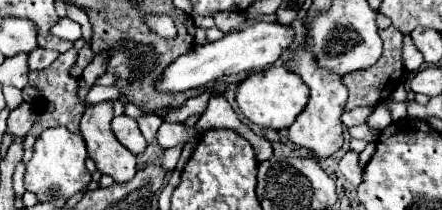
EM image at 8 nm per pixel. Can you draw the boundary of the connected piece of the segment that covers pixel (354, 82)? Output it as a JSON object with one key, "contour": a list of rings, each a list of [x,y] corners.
{"contour":[[[393,25],[387,27],[387,29],[381,29],[379,35],[383,39],[383,55],[381,55],[381,59],[373,67],[361,69],[361,71],[353,71],[353,73],[349,73],[349,75],[345,75],[341,79],[343,85],[349,89],[345,111],[351,111],[355,107],[365,107],[365,105],[373,107],[373,105],[385,101],[387,97],[391,97],[393,91],[395,91],[395,87],[401,83],[401,77],[405,73],[403,59],[401,59],[401,39],[403,39],[403,35]]]}

